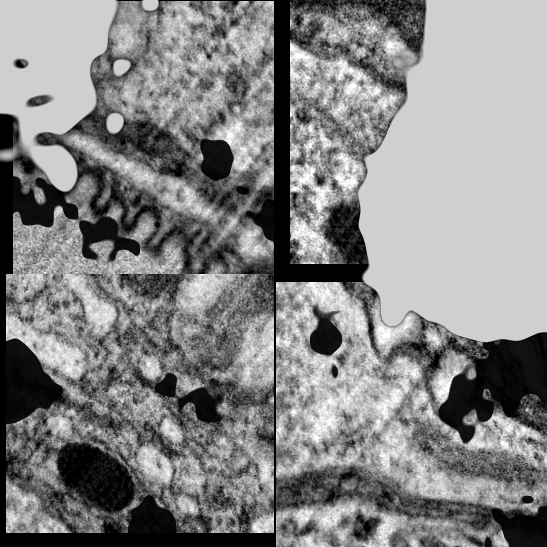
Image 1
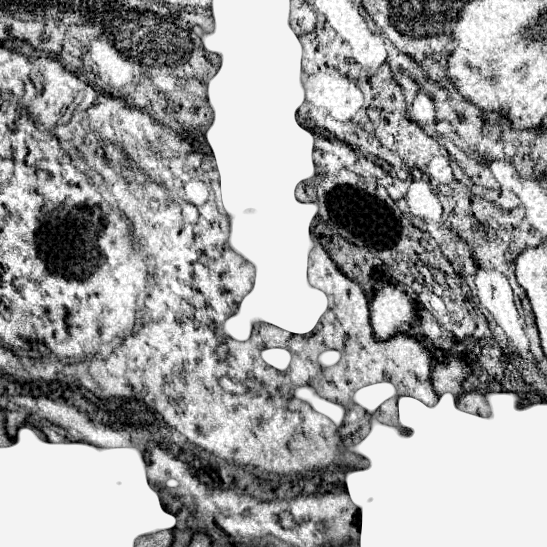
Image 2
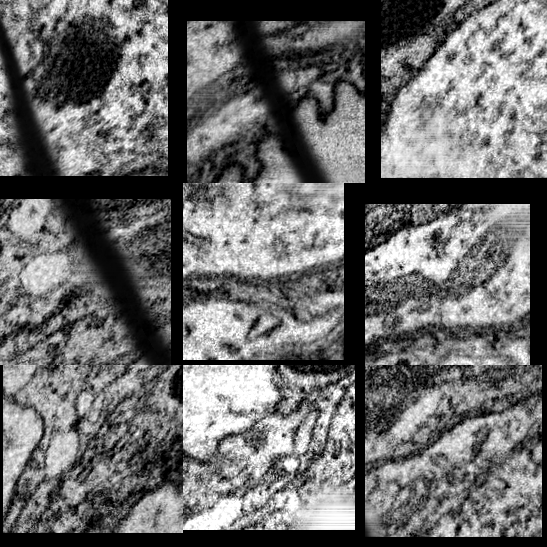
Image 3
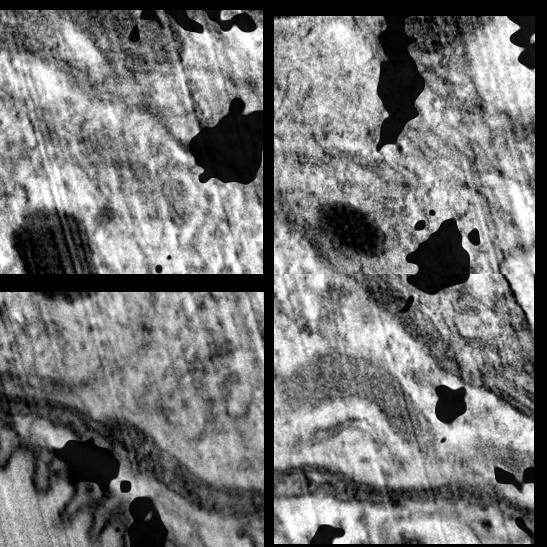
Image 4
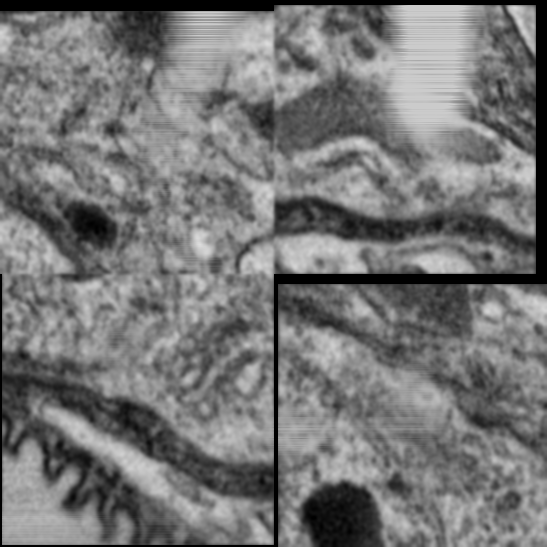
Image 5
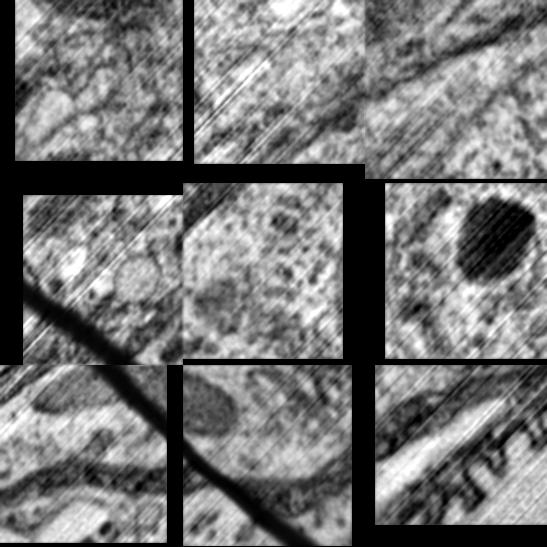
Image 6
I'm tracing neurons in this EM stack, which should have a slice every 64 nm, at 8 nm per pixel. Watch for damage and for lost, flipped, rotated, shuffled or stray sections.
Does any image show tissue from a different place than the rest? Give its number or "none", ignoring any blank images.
none

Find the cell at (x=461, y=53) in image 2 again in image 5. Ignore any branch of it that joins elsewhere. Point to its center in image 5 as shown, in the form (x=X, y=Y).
(x=271, y=55)

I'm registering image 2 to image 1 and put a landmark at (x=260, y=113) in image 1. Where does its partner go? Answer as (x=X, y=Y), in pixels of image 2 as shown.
(x=247, y=386)

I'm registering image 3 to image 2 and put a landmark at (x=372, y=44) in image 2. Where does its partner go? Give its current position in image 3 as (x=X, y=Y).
(x=23, y=221)

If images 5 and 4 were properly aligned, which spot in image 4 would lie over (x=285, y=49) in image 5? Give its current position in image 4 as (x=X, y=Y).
(x=283, y=314)

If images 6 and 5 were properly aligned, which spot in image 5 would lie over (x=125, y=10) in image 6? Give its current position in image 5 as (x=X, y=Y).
(x=154, y=34)

